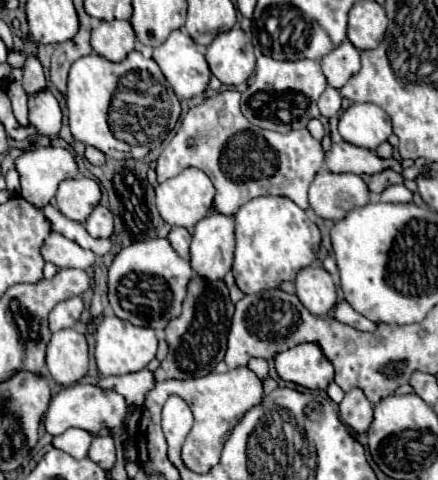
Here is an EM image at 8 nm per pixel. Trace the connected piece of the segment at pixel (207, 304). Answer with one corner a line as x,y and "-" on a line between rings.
198,275
192,277
188,285
188,295
182,305
182,315
168,323
166,343
168,355
154,371
156,381
164,379
192,379
204,377
216,369
226,355
226,337
230,333
230,321
234,313
234,303
228,297
228,287
224,281
206,281

